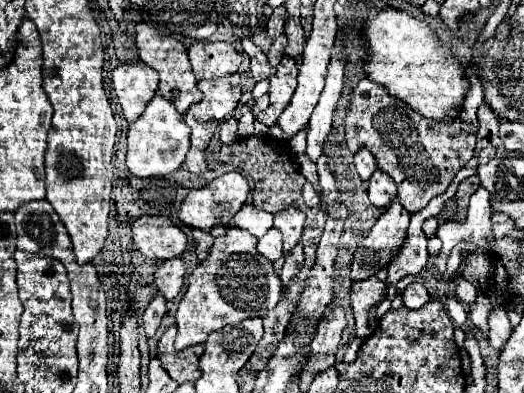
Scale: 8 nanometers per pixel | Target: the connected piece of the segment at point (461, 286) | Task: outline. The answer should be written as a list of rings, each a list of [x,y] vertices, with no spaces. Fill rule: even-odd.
[[[455,277],[455,279],[451,281],[451,285],[453,285],[455,295],[457,295],[457,299],[459,299],[461,303],[465,303],[465,305],[473,305],[473,303],[475,303],[475,299],[477,299],[477,289],[475,289],[469,281],[465,281],[463,277]]]

